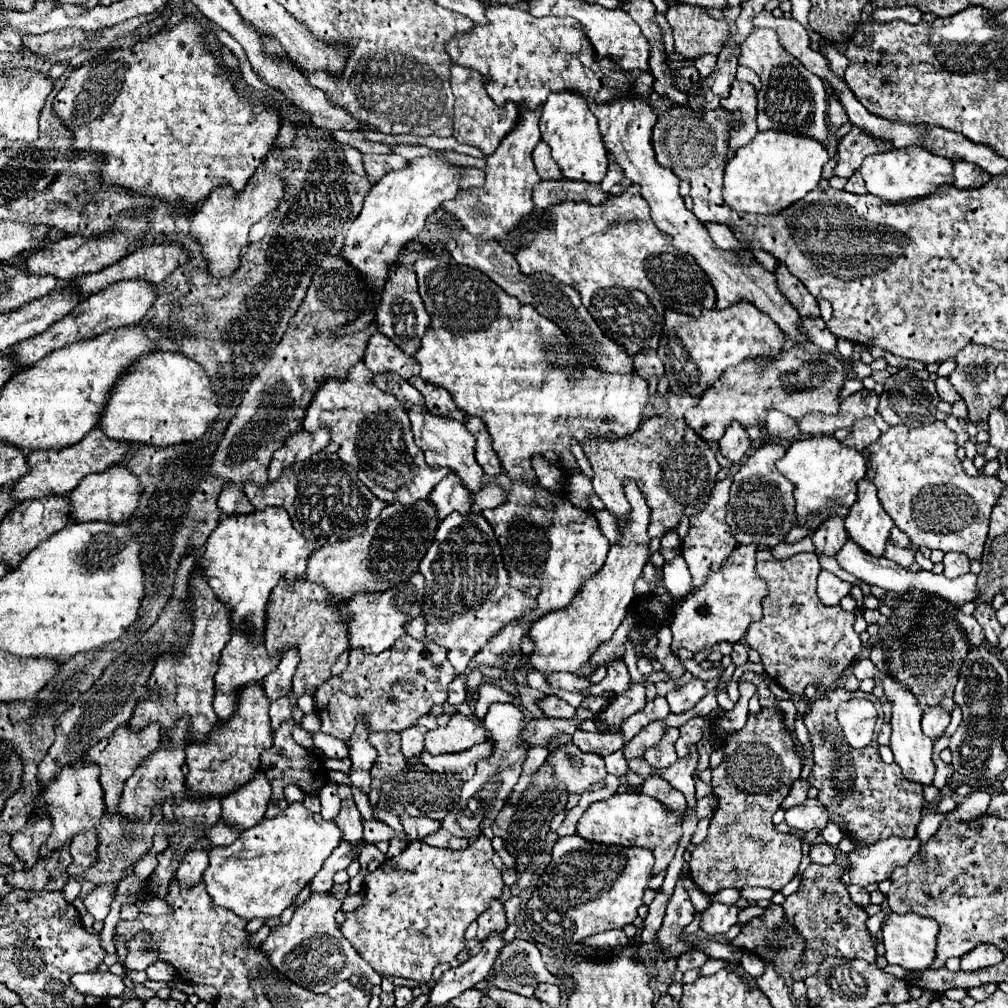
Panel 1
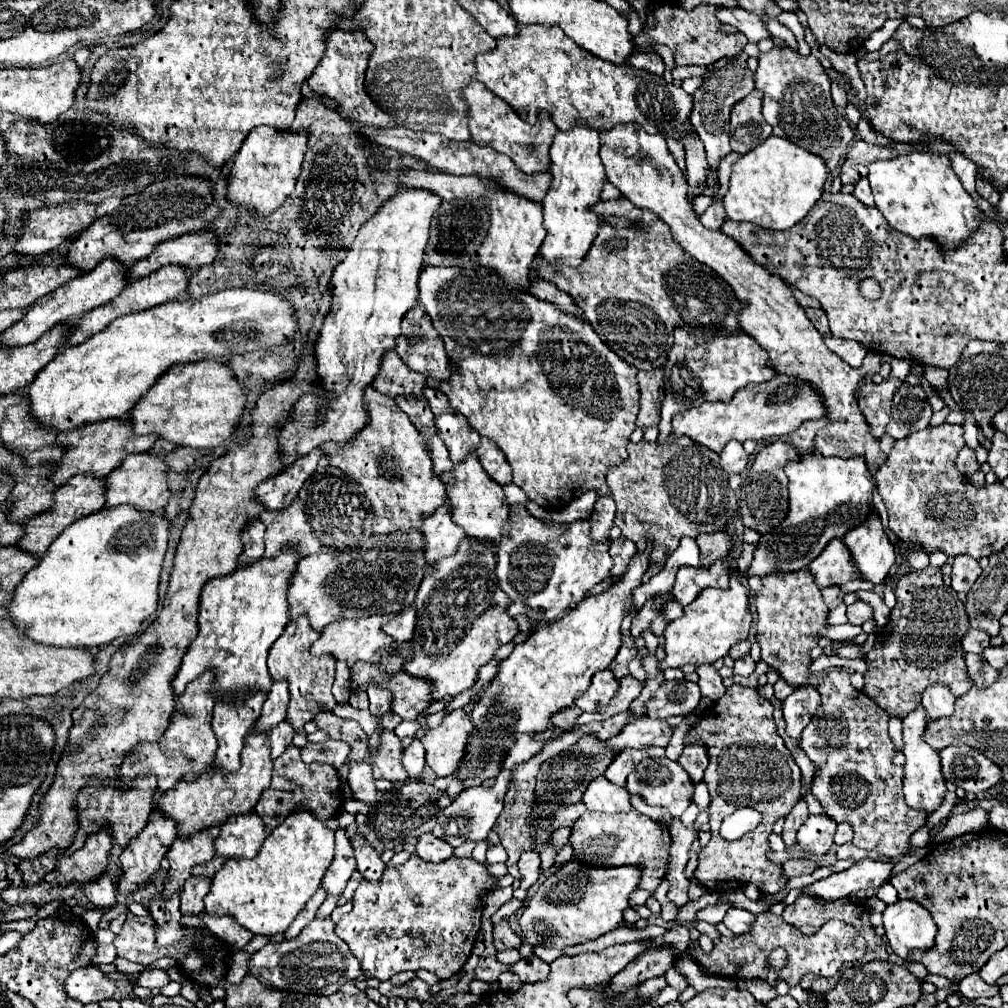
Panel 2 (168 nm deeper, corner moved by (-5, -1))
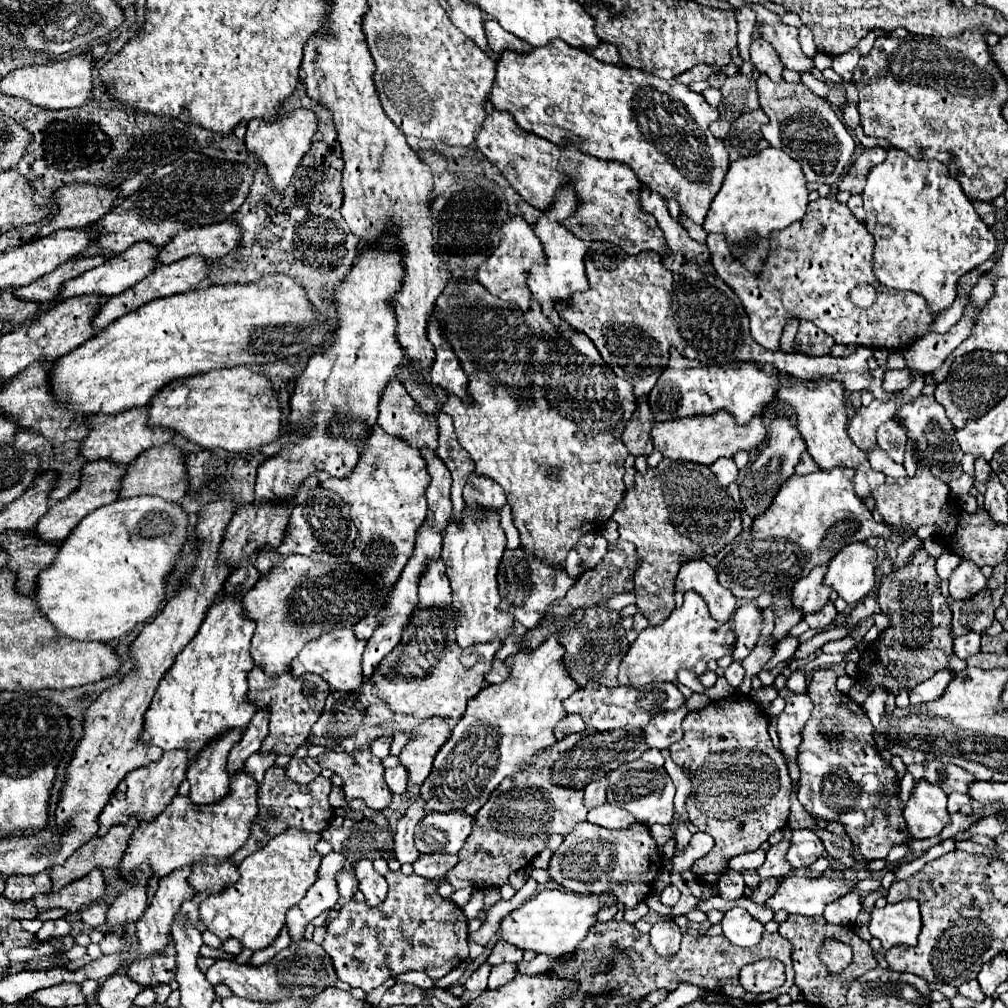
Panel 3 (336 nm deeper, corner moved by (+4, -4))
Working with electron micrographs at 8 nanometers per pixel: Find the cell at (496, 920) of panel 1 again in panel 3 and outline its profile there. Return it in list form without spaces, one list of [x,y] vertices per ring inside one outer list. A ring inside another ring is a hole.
[[[496,941],[490,957],[488,957],[488,963],[490,965],[500,965],[500,963],[520,963],[522,961],[522,955],[524,951],[522,949],[516,949],[514,945],[506,943],[506,941]]]

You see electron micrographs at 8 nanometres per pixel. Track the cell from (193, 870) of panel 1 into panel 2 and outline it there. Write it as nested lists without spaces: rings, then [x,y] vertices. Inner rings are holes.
[[[193,876],[189,882],[185,882],[185,890],[181,892],[181,914],[185,916],[197,916],[205,910],[203,898],[209,892],[211,880],[203,876]]]

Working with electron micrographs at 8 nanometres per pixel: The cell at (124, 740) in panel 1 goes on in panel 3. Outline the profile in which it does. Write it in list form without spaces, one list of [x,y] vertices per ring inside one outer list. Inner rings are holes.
[[[128,821],[128,825],[114,825],[104,837],[92,837],[80,849],[76,849],[64,865],[54,865],[50,869],[52,877],[52,891],[60,891],[62,885],[84,877],[94,867],[116,867],[120,857],[124,857],[126,845],[138,821]]]

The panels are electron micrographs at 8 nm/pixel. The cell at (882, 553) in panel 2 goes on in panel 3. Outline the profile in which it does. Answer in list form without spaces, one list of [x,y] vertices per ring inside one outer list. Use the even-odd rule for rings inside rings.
[[[856,541],[856,545],[848,545],[848,549],[840,549],[840,553],[832,557],[824,583],[830,585],[846,603],[858,603],[878,583],[876,563],[876,549]]]

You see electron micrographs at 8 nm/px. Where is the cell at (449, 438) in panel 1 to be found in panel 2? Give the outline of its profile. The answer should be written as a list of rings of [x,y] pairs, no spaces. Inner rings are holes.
[[[471,454],[461,466],[455,464],[453,474],[445,474],[441,478],[447,486],[447,500],[449,500],[449,514],[451,520],[465,530],[469,538],[475,538],[477,542],[497,548],[501,544],[503,536],[511,536],[509,532],[509,504],[505,502],[503,488],[497,486],[497,482],[489,480],[485,470],[481,470],[481,464],[477,462],[477,456]]]

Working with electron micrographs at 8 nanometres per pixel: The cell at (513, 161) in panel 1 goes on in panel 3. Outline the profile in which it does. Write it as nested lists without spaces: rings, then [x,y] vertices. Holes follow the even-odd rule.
[[[514,215],[514,217],[506,219],[506,223],[502,223],[500,245],[498,245],[498,249],[492,251],[488,261],[476,269],[476,281],[482,283],[492,295],[496,295],[504,301],[512,301],[520,309],[526,311],[530,307],[530,297],[532,297],[532,293],[526,285],[526,275],[530,271],[530,265],[536,261],[542,261],[542,259],[544,259],[544,253],[542,253],[540,239],[534,235],[532,227],[526,223],[524,217]]]

